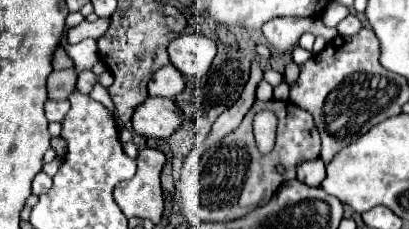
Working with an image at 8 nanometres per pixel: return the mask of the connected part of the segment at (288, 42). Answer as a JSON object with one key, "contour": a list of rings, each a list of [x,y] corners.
{"contour":[[[273,18],[263,26],[263,34],[277,54],[289,52],[305,32],[325,34],[329,40],[337,36],[337,30],[325,28],[321,18]]]}

